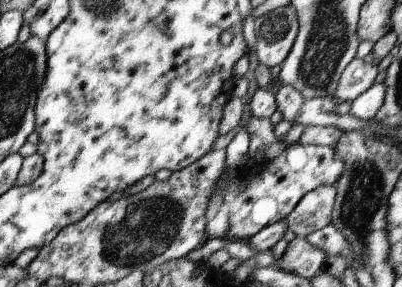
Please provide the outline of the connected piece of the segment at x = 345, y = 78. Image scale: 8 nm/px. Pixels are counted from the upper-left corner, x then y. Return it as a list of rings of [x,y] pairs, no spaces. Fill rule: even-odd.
[[[353,59],[347,65],[347,69],[341,73],[333,99],[337,103],[343,103],[343,101],[353,103],[359,95],[363,95],[373,85],[375,75],[377,75],[377,67],[373,67],[371,63],[365,63],[363,59]]]

